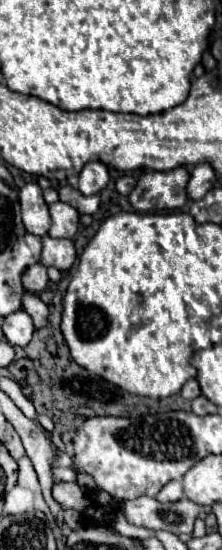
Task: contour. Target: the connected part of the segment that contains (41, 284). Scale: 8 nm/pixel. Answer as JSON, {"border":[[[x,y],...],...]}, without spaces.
{"border":[[[41,262],[33,264],[33,266],[27,268],[25,274],[23,274],[23,286],[25,286],[25,290],[29,290],[29,292],[41,292],[41,290],[45,290],[47,282],[49,282],[49,280],[47,280],[47,266],[43,266]]]}

